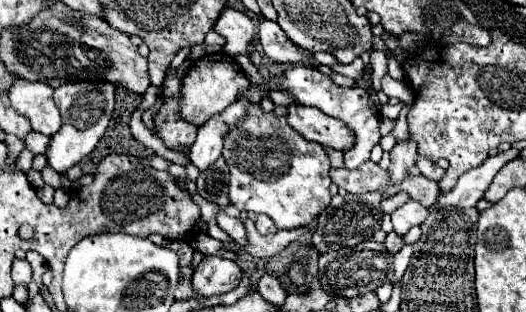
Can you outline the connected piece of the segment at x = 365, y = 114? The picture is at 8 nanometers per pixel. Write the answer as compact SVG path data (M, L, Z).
M289 66L287 72L281 78L279 90L287 90L291 96L297 98L297 102L301 102L303 106L313 106L319 108L323 114L329 114L333 118L343 120L353 132L355 132L355 140L357 144L345 152L345 168L359 168L363 162L369 160L369 152L371 148L379 142L381 134L379 134L379 114L373 112L367 102L369 102L369 94L363 88L337 88L329 76L307 68L307 66Z

